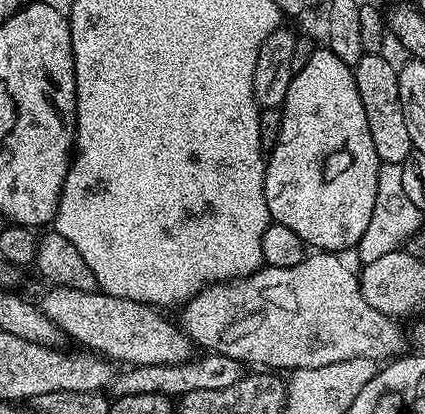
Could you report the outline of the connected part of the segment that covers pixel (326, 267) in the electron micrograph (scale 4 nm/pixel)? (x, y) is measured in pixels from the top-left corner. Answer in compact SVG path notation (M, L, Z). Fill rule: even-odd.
M313 252L299 264L295 264L295 268L275 268L274 266L262 265L261 269L247 275L246 278L239 278L232 282L214 282L213 285L208 286L205 290L200 290L195 297L184 303L183 309L180 311L182 314L179 326L189 337L190 342L200 349L202 346L202 351L222 354L242 364L254 362L257 365L254 367L268 368L273 372L292 372L303 368L323 368L327 364L339 364L339 360L355 360L356 358L369 358L373 362L381 364L386 360L402 357L407 350L407 347L405 347L407 334L406 331L405 334L401 331L400 325L402 323L398 319L389 317L388 314L371 308L371 304L367 304L367 300L363 300L363 292L361 291L358 275L351 267L345 266L345 262L341 258L344 257L338 256L333 252Z

